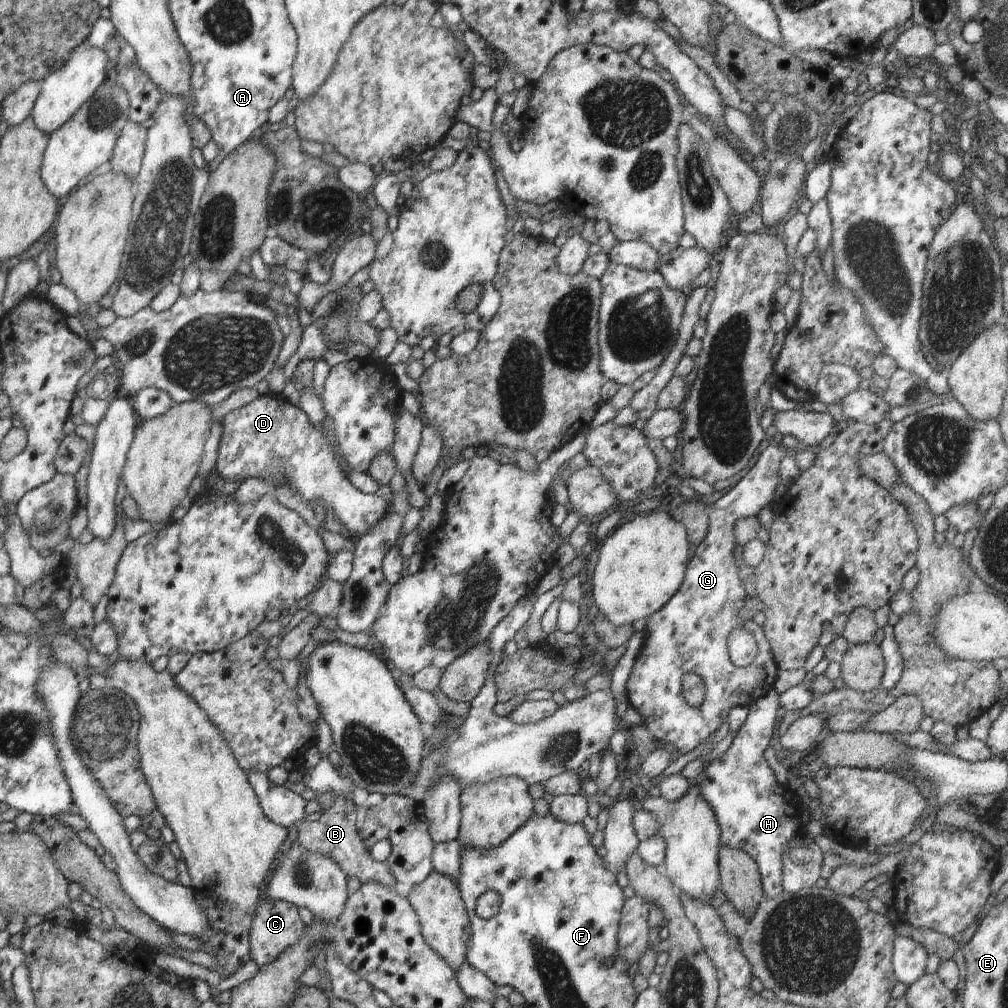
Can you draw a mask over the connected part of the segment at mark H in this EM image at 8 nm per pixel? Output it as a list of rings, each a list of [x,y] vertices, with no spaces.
[[[772,689],[766,696],[749,705],[747,718],[740,727],[738,735],[733,739],[733,743],[720,758],[711,760],[705,771],[704,782],[696,787],[698,792],[706,799],[706,802],[713,808],[721,830],[721,844],[742,849],[755,860],[761,874],[763,891],[767,897],[777,897],[783,891],[781,879],[783,873],[782,853],[786,851],[787,844],[792,838],[796,835],[805,834],[806,828],[806,826],[800,828],[796,823],[796,820],[804,812],[800,797],[787,784],[781,785],[776,781],[774,772],[764,760],[764,755],[760,753],[776,730],[774,727],[777,718],[776,710],[780,707],[778,697],[779,694]]]

